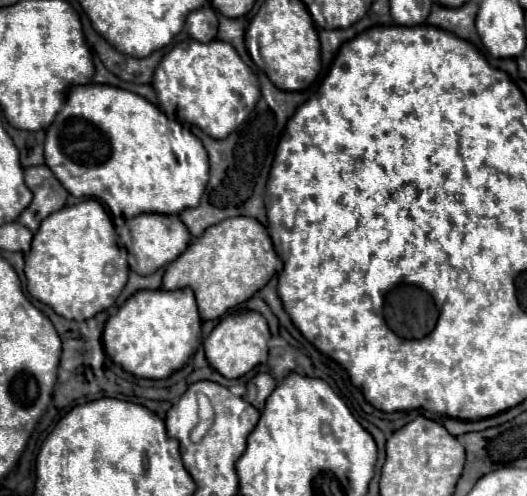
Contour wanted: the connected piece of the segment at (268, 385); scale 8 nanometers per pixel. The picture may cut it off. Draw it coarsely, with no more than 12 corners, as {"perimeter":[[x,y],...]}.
{"perimeter":[[269,373],[253,377],[257,387],[257,407],[265,405],[265,399],[275,389],[275,379]]}

